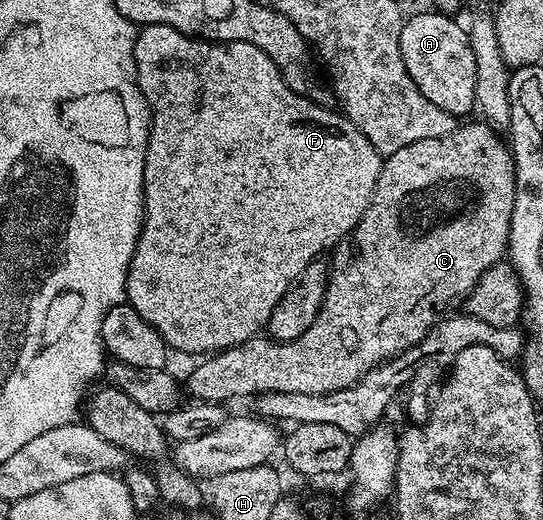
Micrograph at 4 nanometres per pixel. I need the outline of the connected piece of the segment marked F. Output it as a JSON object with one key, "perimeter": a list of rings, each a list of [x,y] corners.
{"perimeter":[[[146,24],[135,38],[133,57],[137,85],[149,107],[149,141],[143,166],[145,221],[141,224],[135,254],[131,258],[125,298],[132,308],[139,310],[139,318],[147,321],[172,351],[174,348],[177,352],[216,354],[258,335],[268,325],[271,310],[279,306],[283,294],[287,294],[290,286],[301,279],[305,267],[336,248],[359,222],[359,218],[363,218],[363,210],[367,210],[371,194],[379,182],[383,157],[340,111],[332,112],[332,107],[317,104],[291,90],[275,62],[271,62],[271,58],[267,58],[259,46],[246,40],[210,42],[183,34],[171,26]]]}

